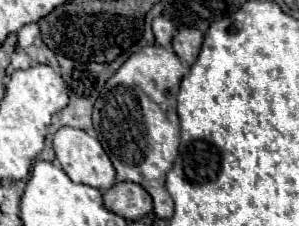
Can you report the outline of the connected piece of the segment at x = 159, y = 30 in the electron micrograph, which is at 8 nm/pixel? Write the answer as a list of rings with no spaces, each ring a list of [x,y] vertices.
[[[162,16],[154,18],[154,22],[152,22],[152,32],[154,32],[154,36],[156,36],[156,44],[158,44],[158,46],[164,46],[164,48],[170,46],[172,36],[174,36],[174,26],[172,26],[166,18],[162,18]]]

